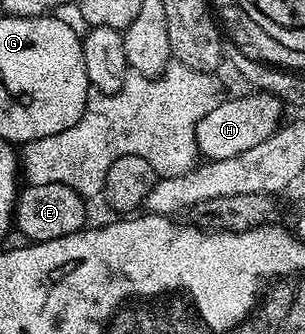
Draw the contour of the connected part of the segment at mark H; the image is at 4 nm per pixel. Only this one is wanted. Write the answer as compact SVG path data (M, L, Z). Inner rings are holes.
M258 92L254 96L242 96L239 100L223 99L194 128L194 140L198 144L199 153L207 161L232 158L236 154L244 154L244 150L252 150L252 146L260 146L278 131L283 123L283 101L270 92Z

